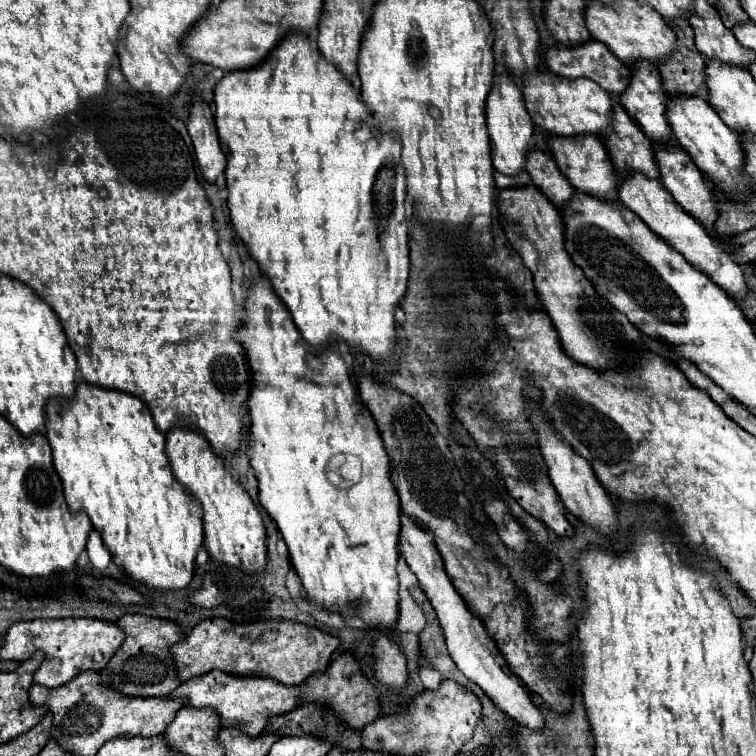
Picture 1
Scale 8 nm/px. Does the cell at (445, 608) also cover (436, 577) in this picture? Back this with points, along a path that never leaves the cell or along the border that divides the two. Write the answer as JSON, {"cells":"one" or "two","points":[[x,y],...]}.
{"cells":"one","points":[[447,606]]}

